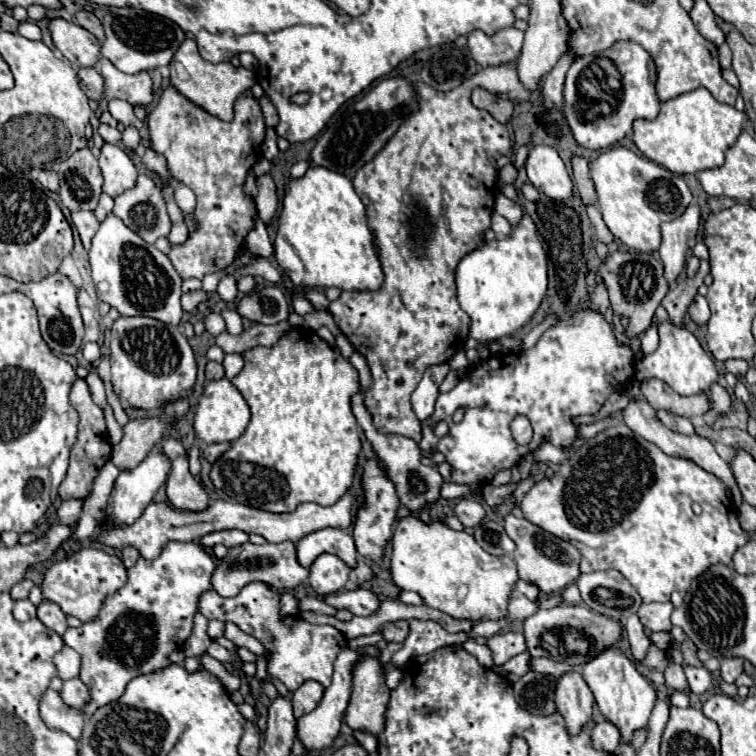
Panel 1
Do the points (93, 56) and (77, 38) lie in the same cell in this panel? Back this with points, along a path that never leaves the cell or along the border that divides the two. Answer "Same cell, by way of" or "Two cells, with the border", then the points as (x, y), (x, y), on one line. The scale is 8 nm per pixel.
Same cell, by way of (93, 55)

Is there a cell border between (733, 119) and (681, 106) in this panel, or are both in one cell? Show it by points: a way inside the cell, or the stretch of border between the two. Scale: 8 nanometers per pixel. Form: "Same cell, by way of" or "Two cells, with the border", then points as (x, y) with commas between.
Same cell, by way of (707, 102)

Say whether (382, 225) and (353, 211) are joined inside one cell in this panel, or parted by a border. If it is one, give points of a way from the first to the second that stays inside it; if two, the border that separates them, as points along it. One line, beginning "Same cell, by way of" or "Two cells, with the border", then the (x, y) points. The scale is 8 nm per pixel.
Two cells, with the border (384, 280), (383, 267), (375, 242), (375, 233), (368, 223), (366, 208), (357, 192), (355, 192), (352, 179)

